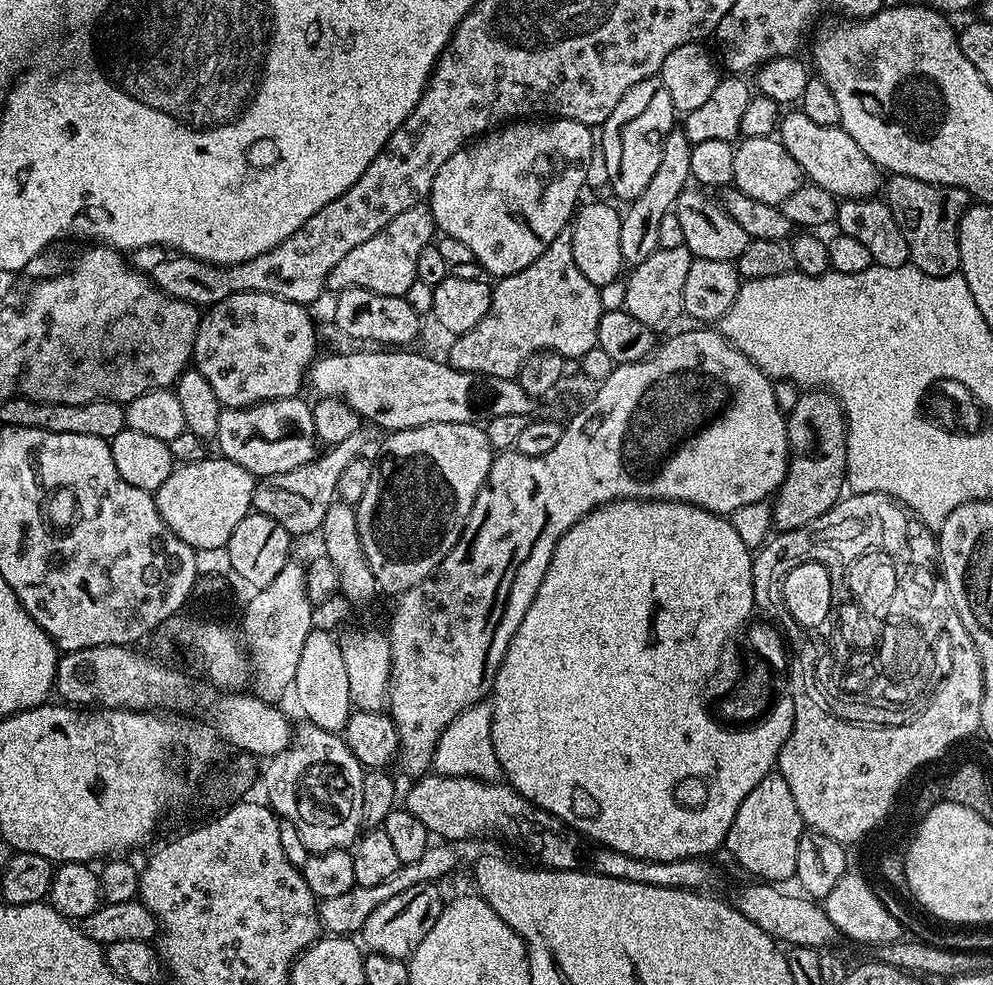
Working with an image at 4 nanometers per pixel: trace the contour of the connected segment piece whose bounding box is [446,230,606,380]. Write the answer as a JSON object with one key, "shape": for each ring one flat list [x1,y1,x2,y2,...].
{"shape":[[566,230,558,234,558,238,554,238,554,242,550,242,550,246,546,246,546,250,542,250,542,254,538,254,538,258,534,258,534,262,530,262,526,270,518,270,518,274,502,276,495,281,486,318,482,318,482,322,478,322,474,330,463,332,451,341,453,344,446,356,447,363,461,372,514,380,519,377,522,362,526,362,526,358,530,358,530,354,535,352,547,350,557,352,565,358,584,356,597,347,598,322,606,311,606,304,600,301,600,296,601,289,595,288,590,278,586,278,586,274,578,270,574,262,572,234]]}

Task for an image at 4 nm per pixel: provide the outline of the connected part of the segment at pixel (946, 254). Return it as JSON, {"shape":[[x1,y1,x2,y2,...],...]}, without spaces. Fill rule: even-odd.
{"shape":[[889,175,882,188,882,196,898,222,898,230,902,230,902,238,906,238,908,259,912,267,922,270,922,274,931,276,949,276,960,271,958,234,960,219,970,207,968,191,964,188,946,188,942,184,927,184,909,176]]}

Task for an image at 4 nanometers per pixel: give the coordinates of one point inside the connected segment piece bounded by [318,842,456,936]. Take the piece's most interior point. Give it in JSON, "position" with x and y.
{"position":[341,916]}

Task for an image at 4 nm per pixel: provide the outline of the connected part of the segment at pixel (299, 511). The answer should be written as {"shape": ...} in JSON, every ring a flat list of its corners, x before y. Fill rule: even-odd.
{"shape":[[361,426,342,442,331,445,325,454,317,455,316,459,298,466,294,470,286,470,282,474,262,476,256,481,256,489,252,495,252,507,257,512,274,518,274,522,281,524,293,537,308,536,319,533,322,518,326,518,326,510,337,503,338,477,342,470,346,470,349,462,354,458,365,455,368,443,372,440,373,429]]}

